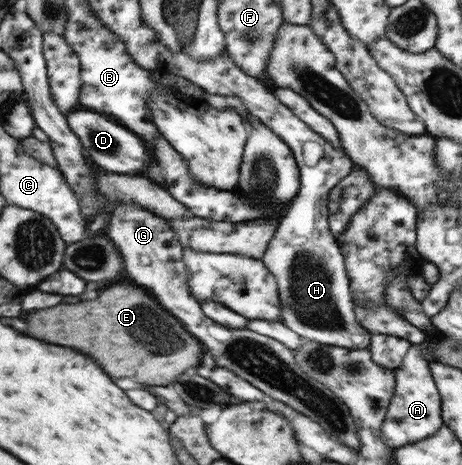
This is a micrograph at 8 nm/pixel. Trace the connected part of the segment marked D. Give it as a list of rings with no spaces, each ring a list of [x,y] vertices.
[[[91,109],[72,110],[65,115],[69,130],[78,138],[86,158],[99,170],[108,173],[141,176],[149,162],[144,142],[120,122]]]

